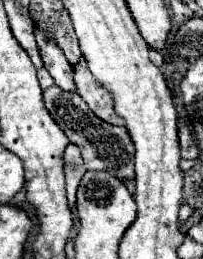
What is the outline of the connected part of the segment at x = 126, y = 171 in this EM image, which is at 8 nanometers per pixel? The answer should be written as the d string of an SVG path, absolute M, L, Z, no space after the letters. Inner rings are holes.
M58 86L44 90L44 104L56 120L56 124L68 136L68 140L80 148L88 170L104 170L124 182L134 180L134 144L128 130L106 124L104 120L96 118L96 114L88 110L86 102L80 96L76 96L74 92L64 92Z

